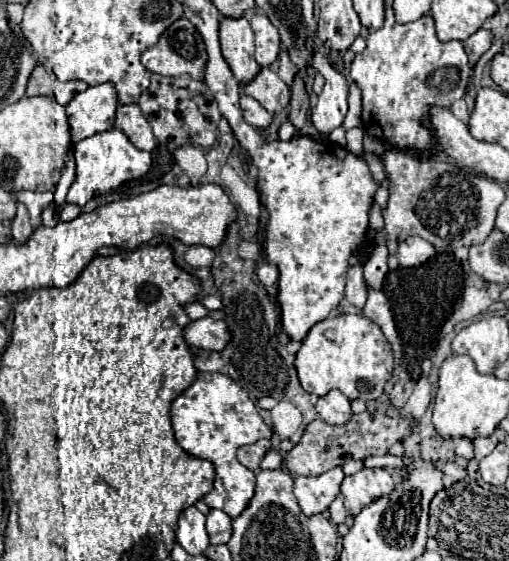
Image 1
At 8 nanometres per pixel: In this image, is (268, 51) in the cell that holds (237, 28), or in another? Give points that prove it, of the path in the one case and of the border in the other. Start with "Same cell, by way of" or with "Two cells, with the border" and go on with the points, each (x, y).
Two cells, with the border (249, 17), (255, 35), (255, 58), (258, 62), (258, 65), (260, 65), (261, 68)

